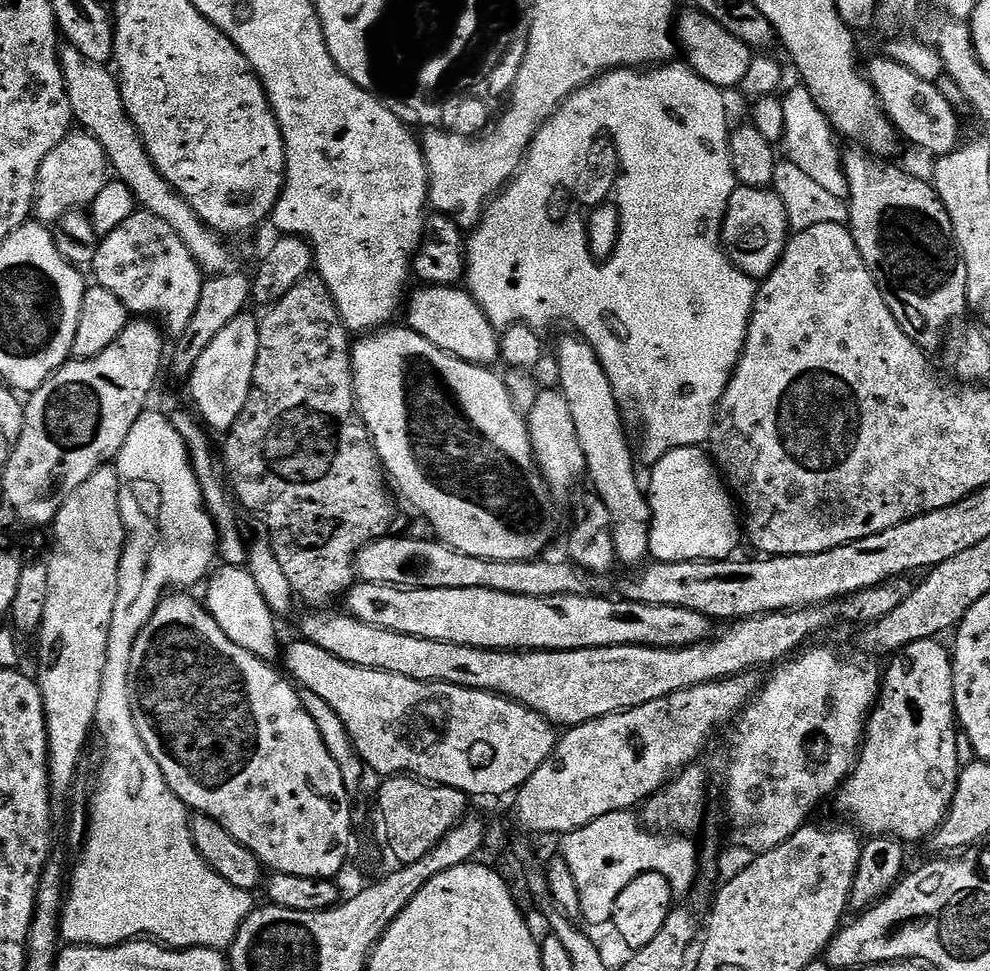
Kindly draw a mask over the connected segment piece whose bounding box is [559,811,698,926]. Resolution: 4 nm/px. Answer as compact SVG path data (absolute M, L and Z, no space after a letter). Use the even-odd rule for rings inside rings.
M631 811L627 812L615 812L614 814L606 814L602 818L598 818L594 822L590 822L590 826L582 826L578 830L573 832L563 833L562 839L564 840L560 844L559 851L562 853L566 866L570 866L570 874L574 874L574 882L578 882L578 898L580 899L580 915L582 917L583 923L585 925L600 925L607 924L612 919L612 911L614 910L614 902L618 898L618 894L622 894L622 890L626 886L630 886L630 882L634 882L634 878L638 878L642 874L662 874L662 878L666 878L666 882L670 882L672 887L673 897L680 898L684 896L692 887L696 884L696 868L698 872L698 848L696 848L691 843L693 842L688 838L665 838L663 835L657 834L644 827L643 823L639 819L636 820L632 817L633 813Z

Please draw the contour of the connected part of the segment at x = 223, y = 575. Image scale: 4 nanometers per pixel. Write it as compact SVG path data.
M220 566L207 577L208 600L206 607L209 614L222 626L222 634L234 642L234 646L242 646L250 654L269 662L277 659L276 624L277 617L273 616L270 606L266 606L266 598L258 594L258 586L254 586L254 578L248 573L247 567L234 568Z

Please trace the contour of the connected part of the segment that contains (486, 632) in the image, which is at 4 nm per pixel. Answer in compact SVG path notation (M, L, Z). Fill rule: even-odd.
M357 582L346 593L346 612L382 630L493 650L569 652L610 646L690 648L714 635L713 621L682 606L654 606L627 598L606 600L592 595L526 598L496 590L422 590Z

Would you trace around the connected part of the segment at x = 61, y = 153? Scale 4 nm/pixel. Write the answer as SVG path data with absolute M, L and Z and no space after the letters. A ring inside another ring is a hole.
M73 130L46 156L38 170L34 216L45 226L55 225L65 215L87 209L110 180L110 165L102 146L84 130Z

